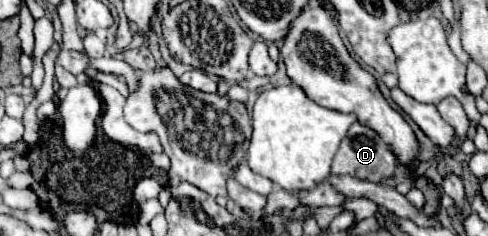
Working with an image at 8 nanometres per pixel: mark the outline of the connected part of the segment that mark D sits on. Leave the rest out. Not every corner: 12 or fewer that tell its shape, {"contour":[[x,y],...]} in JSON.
{"contour":[[349,127],[333,175],[393,177],[397,159],[371,127]]}

